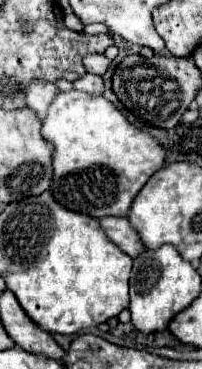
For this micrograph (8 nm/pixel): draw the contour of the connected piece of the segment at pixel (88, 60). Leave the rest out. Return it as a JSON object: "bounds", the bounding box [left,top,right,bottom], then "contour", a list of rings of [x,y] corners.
{"bounds":[82,54,110,76],"contour":[[[88,54],[88,56],[84,58],[84,62],[82,62],[82,64],[84,64],[86,72],[102,76],[102,74],[106,72],[106,68],[108,68],[110,60],[108,60],[104,54]]]}

